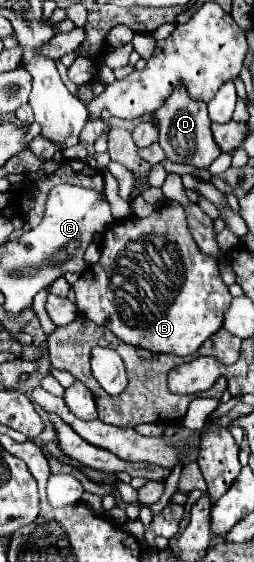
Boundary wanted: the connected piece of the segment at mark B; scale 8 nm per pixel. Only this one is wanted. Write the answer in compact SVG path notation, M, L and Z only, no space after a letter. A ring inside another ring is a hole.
M173 200L147 218L129 216L117 220L103 234L101 260L93 264L93 270L91 266L87 268L89 270L73 284L79 314L109 328L119 340L137 348L147 348L155 354L195 354L197 348L223 326L223 312L231 302L231 294L219 274L217 258L199 252L187 228L185 212L181 204Z

